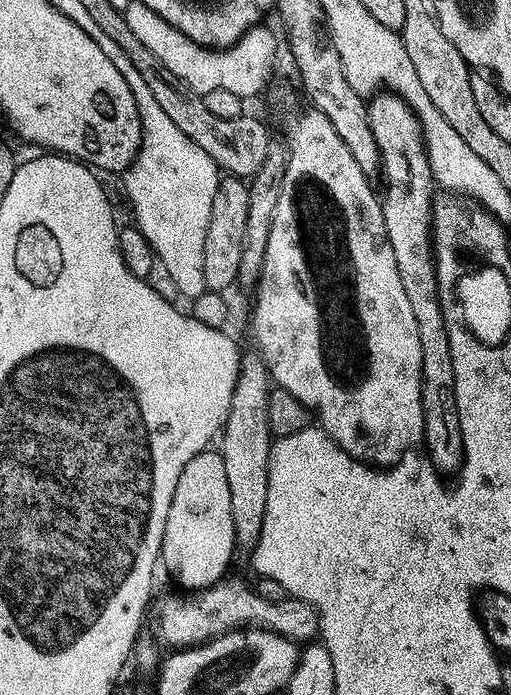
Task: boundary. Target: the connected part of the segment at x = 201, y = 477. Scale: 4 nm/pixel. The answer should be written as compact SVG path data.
M205 450L197 454L194 458L190 458L190 462L186 462L186 466L182 470L182 474L178 474L178 486L174 486L174 498L170 502L170 514L166 514L166 530L162 538L162 546L160 547L160 559L163 567L168 567L168 572L181 584L182 587L188 588L184 590L199 590L208 588L212 584L218 584L225 579L228 563L232 560L232 552L237 551L236 535L234 534L234 518L230 514L230 485L226 482L226 462L219 451Z

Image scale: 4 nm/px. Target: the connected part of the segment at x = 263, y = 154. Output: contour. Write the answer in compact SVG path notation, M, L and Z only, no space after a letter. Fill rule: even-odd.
M152 58L134 59L134 70L142 74L142 82L150 86L150 94L154 94L154 99L158 106L162 106L162 111L170 117L170 122L190 138L210 158L216 163L217 169L236 177L246 178L248 173L257 166L262 166L268 159L268 128L260 120L255 120L252 116L219 116L216 112L208 109L209 102L203 95L197 95L188 88L173 82L167 75L156 73L158 64Z

